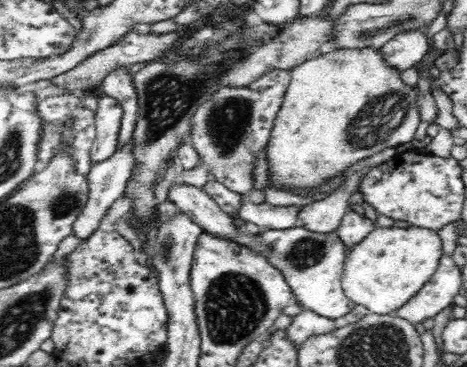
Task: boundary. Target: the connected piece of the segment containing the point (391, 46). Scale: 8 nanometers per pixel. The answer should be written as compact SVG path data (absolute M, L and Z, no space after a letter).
M433 22L409 28L410 30L391 38L391 41L381 48L385 60L399 70L415 66L430 52L430 39L426 32L431 24Z

